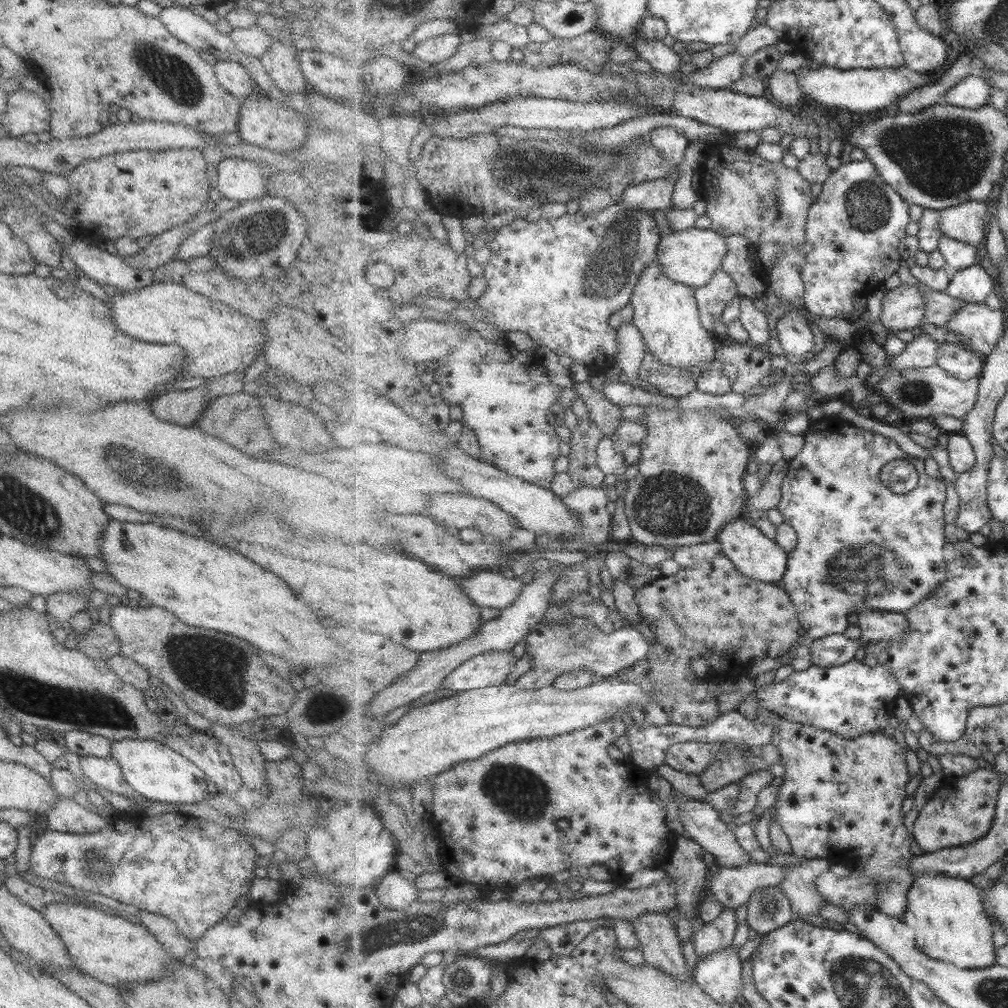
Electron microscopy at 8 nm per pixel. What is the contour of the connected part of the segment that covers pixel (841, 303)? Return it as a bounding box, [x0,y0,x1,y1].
[804,159,912,319]

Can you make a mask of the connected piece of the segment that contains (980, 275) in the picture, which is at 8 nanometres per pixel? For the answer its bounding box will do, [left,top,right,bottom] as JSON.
[946,264,998,304]

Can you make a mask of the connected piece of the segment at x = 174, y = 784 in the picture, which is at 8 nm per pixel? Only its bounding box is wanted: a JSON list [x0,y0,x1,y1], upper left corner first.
[110,739,216,809]

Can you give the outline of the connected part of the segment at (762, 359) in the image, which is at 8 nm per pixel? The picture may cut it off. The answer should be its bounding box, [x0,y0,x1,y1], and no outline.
[717,343,773,395]

